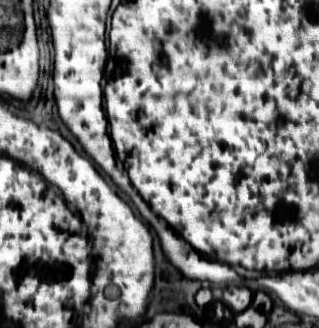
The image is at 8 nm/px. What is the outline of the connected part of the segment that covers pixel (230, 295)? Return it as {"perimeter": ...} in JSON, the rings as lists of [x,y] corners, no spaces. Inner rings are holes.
{"perimeter":[[[230,284],[224,290],[224,304],[234,312],[242,312],[252,304],[252,292],[246,286]]]}

